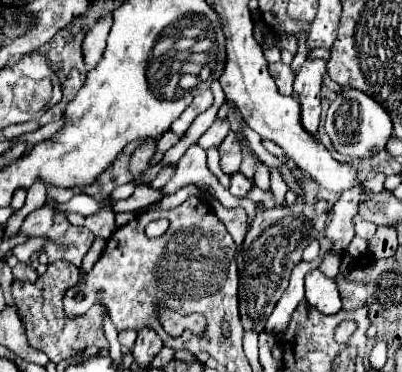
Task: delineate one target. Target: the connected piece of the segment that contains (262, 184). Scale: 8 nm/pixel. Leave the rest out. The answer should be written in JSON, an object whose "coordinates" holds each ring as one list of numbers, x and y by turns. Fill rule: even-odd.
{"coordinates":[[259,163,256,167,254,184,264,190,268,190,270,188,269,168,263,163]]}

